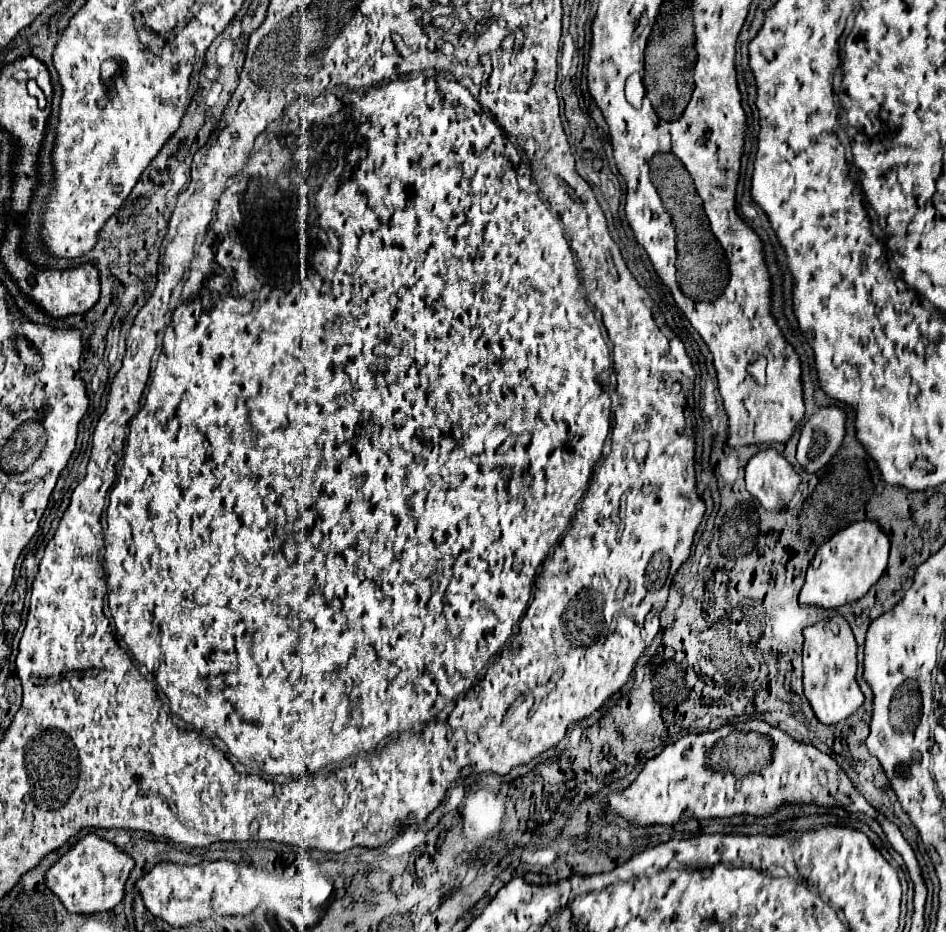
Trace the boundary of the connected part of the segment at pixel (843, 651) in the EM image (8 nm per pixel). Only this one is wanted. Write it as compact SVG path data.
M834 617L838 623L838 633L826 631L826 621L818 621L802 631L804 637L802 651L804 693L824 725L836 725L842 719L850 717L862 703L864 695L856 683L856 637L844 617Z

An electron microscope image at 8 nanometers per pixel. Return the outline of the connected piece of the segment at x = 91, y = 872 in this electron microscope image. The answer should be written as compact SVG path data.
M86 835L70 847L60 861L46 871L46 887L62 901L70 913L100 913L116 907L124 895L124 885L134 867L134 859L114 843L98 835Z

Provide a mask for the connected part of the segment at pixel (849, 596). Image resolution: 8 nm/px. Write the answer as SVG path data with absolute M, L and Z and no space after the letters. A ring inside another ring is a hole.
M858 521L846 529L836 531L812 559L806 583L800 591L800 605L840 607L852 603L868 593L886 569L890 539L878 521Z

